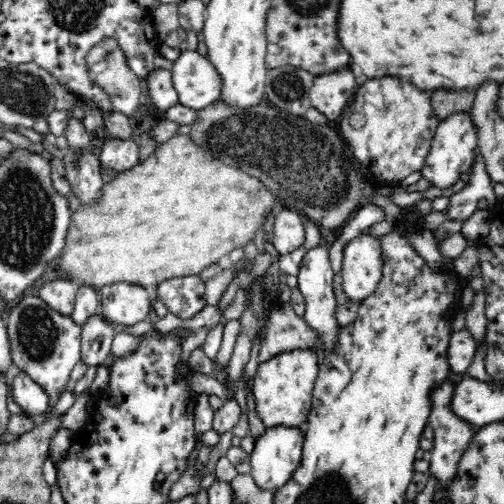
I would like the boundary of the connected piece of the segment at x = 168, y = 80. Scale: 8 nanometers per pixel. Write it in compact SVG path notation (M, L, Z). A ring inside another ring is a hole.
M154 68L144 78L148 86L149 100L159 109L159 112L179 103L178 93L172 85L172 75L169 70Z

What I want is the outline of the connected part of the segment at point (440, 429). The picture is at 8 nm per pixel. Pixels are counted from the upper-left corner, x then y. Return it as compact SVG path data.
M448 380L440 386L434 388L433 392L430 392L430 416L428 418L428 424L434 431L434 446L430 450L430 474L438 478L438 482L442 489L446 489L452 480L456 479L459 461L462 457L464 448L470 444L474 432L470 430L470 426L466 421L456 417L450 409L450 400L452 400L452 392L454 392L454 383L450 383Z

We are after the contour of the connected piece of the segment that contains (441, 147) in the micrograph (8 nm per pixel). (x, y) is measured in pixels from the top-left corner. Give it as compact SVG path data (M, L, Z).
M452 114L444 122L439 122L438 129L434 133L428 156L424 160L420 173L429 182L429 187L450 190L450 187L464 172L471 170L475 163L477 148L476 128L470 114Z

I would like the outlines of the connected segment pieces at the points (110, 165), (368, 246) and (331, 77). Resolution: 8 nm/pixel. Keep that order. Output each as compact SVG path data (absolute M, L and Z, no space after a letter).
M111 137L97 153L101 165L118 173L130 170L140 163L140 145L135 139Z
M364 228L342 246L340 275L347 300L361 302L378 288L384 266L383 236L372 234L369 228Z
M351 67L315 77L310 89L312 107L326 116L329 121L334 122L341 116L348 106L348 100L354 96L356 84L352 74L353 70L355 68Z

